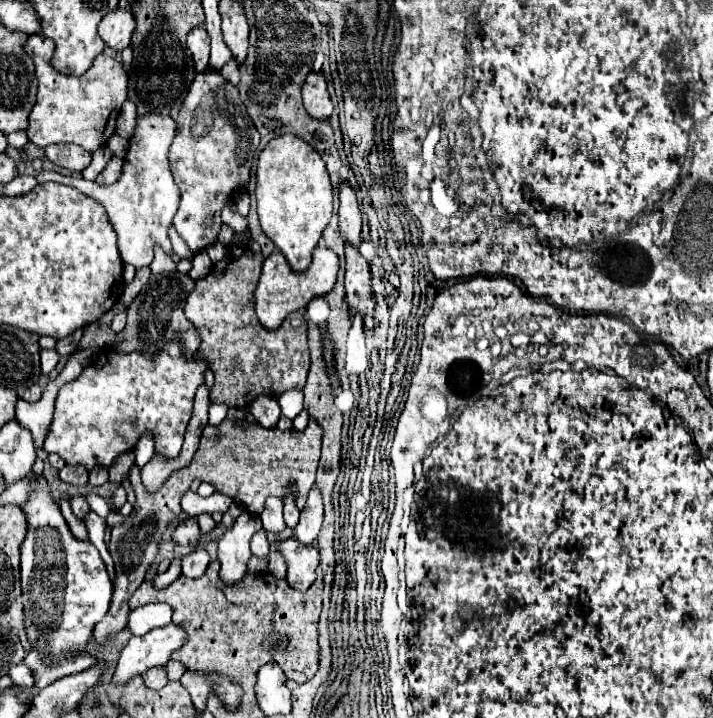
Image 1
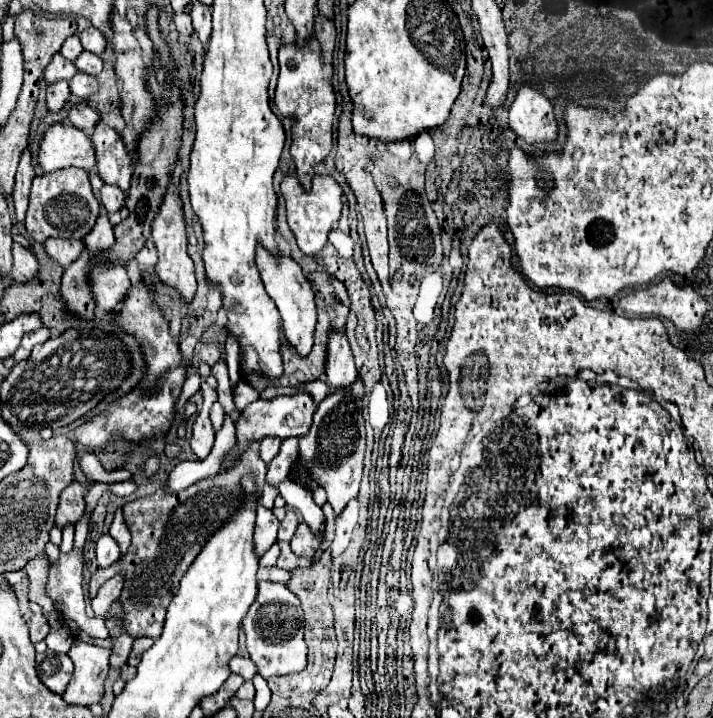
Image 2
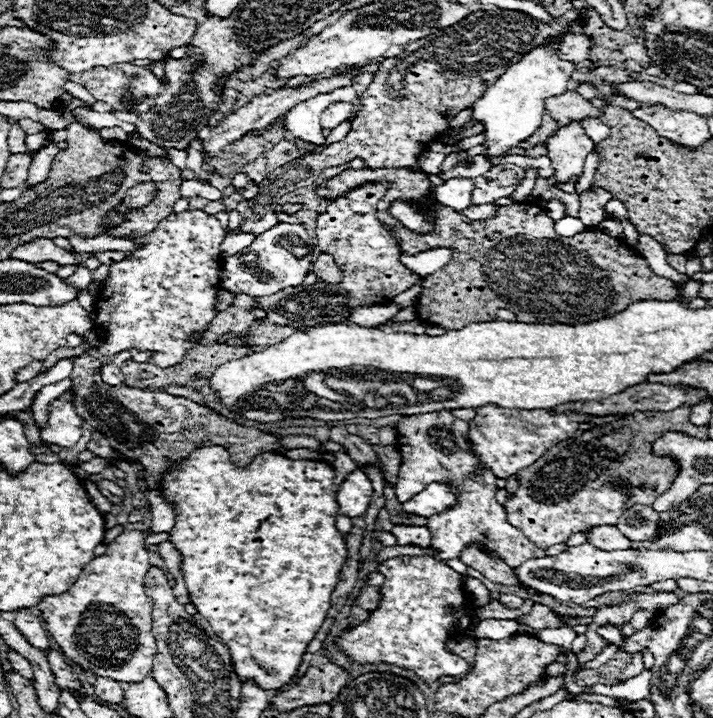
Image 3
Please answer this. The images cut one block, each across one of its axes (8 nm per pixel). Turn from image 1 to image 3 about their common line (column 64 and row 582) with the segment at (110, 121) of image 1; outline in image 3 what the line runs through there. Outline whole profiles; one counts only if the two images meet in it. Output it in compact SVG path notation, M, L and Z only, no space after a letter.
M150 530L122 532L112 544L106 546L106 554L96 556L94 560L88 562L78 582L66 594L44 598L38 604L44 628L52 634L52 638L62 648L66 658L70 658L84 670L92 670L96 676L128 684L142 682L142 678L150 676L156 656L156 644L152 636L152 616L146 616L152 612L152 602L142 590L142 580L146 576L146 570L150 568L148 552L144 546L146 536L150 536Z

